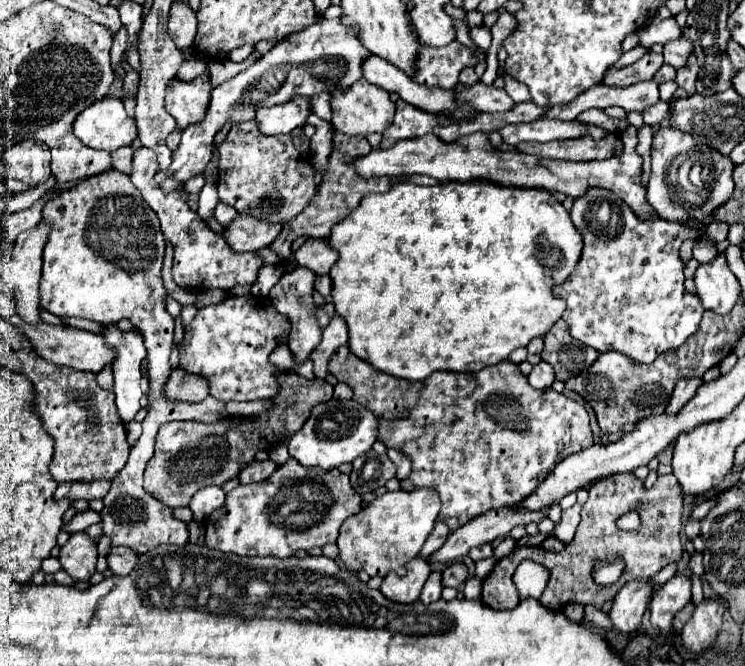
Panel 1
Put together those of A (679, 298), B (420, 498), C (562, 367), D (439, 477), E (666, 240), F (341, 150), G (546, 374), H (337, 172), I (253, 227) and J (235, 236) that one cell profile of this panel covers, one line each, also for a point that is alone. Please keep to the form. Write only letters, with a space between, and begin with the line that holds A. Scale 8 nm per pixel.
A E
B
C
D
F H
G
I J

